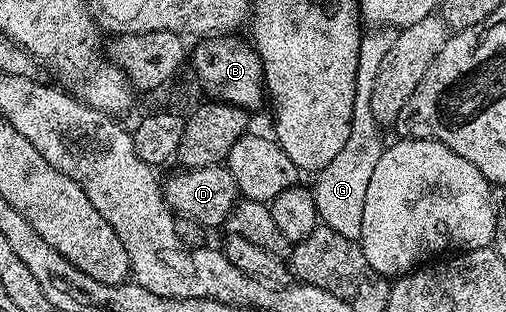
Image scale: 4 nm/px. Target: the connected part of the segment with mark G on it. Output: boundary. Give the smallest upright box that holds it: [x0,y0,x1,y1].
[313,31,392,241]

